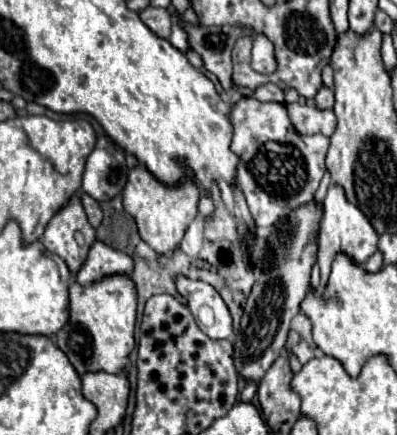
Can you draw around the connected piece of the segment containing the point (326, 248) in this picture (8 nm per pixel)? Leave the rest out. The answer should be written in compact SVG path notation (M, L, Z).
M331 183L329 189L327 189L327 197L323 201L323 215L321 215L321 221L319 221L319 239L317 239L317 243L319 243L317 261L319 261L319 267L321 267L321 287L325 287L325 283L327 283L331 263L333 263L337 253L343 251L355 263L361 265L377 251L377 241L379 241L379 235L373 229L373 225L369 223L369 219L365 217L365 213L357 205L347 201L341 185Z

